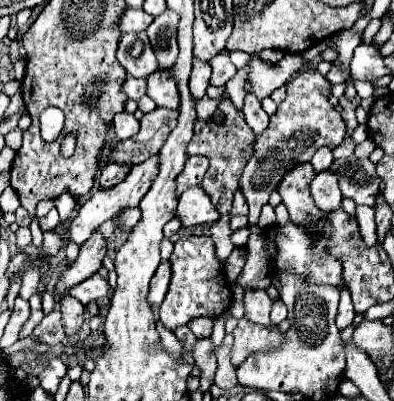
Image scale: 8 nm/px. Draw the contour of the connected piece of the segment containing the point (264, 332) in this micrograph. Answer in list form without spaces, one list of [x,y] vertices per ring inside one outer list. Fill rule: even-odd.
[[[245,317],[239,319],[239,325],[235,327],[233,337],[235,337],[235,343],[231,349],[231,361],[235,367],[239,367],[251,353],[273,349],[283,341],[283,333],[279,333],[275,327],[255,325]]]

